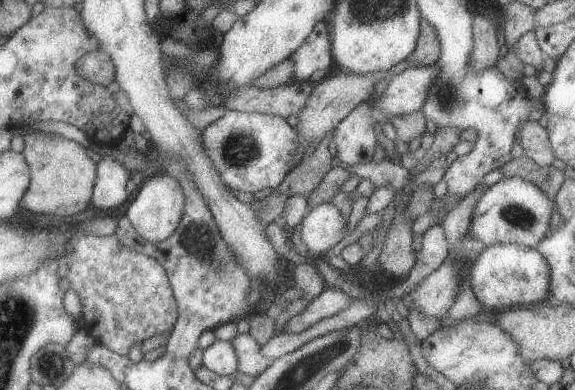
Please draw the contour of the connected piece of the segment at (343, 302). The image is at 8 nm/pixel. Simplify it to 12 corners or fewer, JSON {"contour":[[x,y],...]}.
{"contour":[[326,287],[278,334],[301,334],[346,309],[353,298]]}

